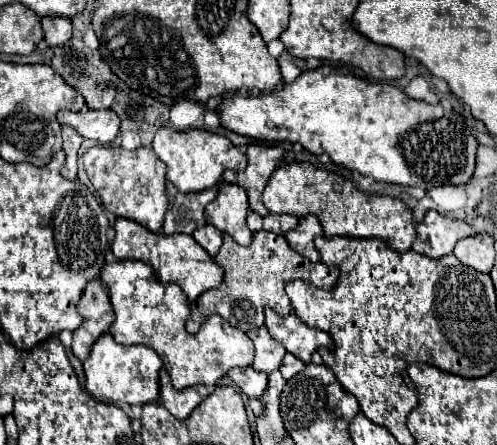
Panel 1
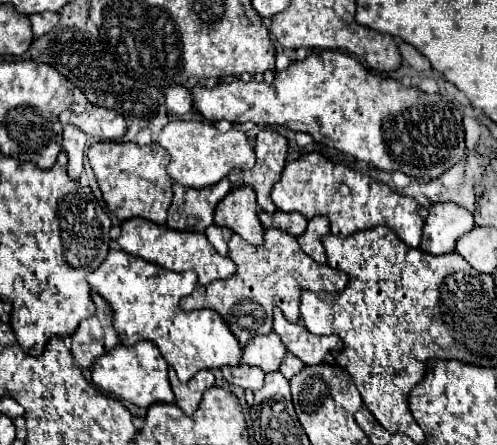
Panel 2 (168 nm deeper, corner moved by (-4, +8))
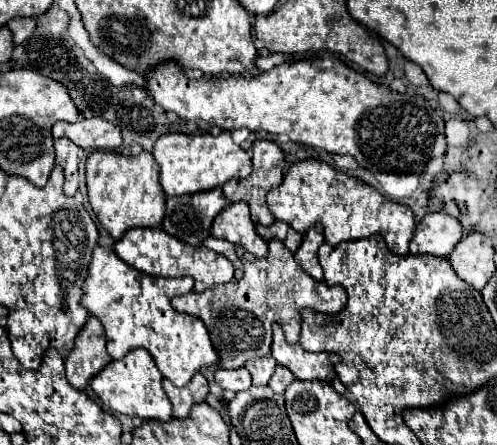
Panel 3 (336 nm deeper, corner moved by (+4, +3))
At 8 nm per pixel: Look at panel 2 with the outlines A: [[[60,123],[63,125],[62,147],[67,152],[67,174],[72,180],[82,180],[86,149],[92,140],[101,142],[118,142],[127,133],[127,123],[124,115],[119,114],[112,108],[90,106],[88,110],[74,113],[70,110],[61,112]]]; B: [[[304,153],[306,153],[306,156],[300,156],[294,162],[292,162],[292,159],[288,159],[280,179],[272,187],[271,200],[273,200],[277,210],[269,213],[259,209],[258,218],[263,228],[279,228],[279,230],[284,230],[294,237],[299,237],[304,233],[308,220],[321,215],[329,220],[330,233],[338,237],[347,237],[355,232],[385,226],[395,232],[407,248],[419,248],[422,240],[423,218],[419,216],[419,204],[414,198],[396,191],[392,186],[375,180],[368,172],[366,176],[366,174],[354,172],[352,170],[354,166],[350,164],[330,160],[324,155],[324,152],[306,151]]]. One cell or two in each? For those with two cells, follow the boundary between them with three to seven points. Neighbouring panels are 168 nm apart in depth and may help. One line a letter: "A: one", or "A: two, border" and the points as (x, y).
A: two, border (63, 125), (65, 123), (76, 125), (85, 133), (90, 141)
B: two, border (277, 209), (297, 211), (308, 219)

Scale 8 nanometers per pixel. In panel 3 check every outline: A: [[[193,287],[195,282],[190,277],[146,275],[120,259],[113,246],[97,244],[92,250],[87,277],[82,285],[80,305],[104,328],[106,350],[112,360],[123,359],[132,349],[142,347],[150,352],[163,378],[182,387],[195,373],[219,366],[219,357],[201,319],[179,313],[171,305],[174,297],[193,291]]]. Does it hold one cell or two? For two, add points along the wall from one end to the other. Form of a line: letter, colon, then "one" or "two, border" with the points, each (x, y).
A: one

